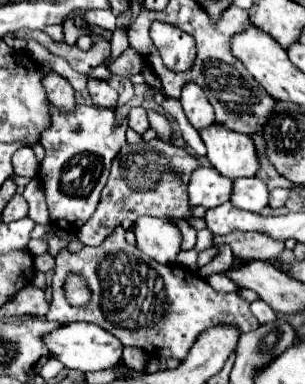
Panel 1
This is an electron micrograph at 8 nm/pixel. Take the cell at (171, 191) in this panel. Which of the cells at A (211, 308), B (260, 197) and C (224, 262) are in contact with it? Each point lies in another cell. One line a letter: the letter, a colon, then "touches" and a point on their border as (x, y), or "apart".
A: touches (104, 240)
B: apart
C: apart

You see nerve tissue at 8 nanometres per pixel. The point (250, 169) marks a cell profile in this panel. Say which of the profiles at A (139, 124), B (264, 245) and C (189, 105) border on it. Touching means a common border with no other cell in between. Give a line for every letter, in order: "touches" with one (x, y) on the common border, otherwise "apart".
A: apart
B: apart
C: touches (207, 127)

